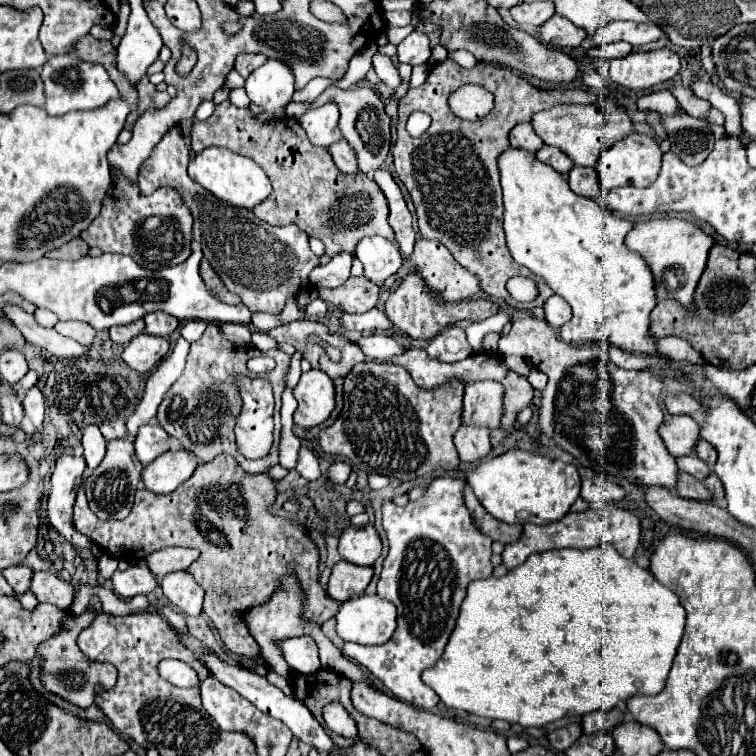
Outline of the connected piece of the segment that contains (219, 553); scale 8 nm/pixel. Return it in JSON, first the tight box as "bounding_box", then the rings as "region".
{"bounding_box":[74,456,340,658],"region":[[[216,456],[212,462],[198,466],[196,472],[184,484],[180,484],[176,492],[172,492],[168,496],[158,496],[158,494],[152,494],[148,490],[138,490],[132,512],[124,520],[98,520],[96,514],[88,506],[86,494],[82,492],[84,486],[86,486],[86,476],[82,478],[82,484],[80,484],[78,496],[76,496],[74,526],[82,534],[86,534],[94,544],[98,544],[104,552],[112,554],[114,558],[128,560],[128,556],[130,556],[130,558],[138,560],[142,552],[146,552],[146,556],[148,556],[150,552],[156,552],[156,550],[166,548],[166,546],[192,546],[192,548],[198,548],[202,552],[200,558],[188,568],[188,572],[192,572],[196,582],[200,586],[204,586],[204,590],[206,590],[204,614],[218,628],[220,638],[224,640],[226,648],[236,652],[236,654],[244,654],[250,658],[256,658],[260,654],[260,648],[254,642],[254,638],[248,634],[244,620],[236,620],[236,616],[242,616],[246,610],[266,602],[270,598],[270,594],[276,590],[278,578],[288,574],[288,572],[298,574],[300,584],[306,592],[304,616],[308,620],[316,620],[318,624],[324,624],[340,608],[336,600],[326,596],[326,592],[322,590],[322,586],[318,582],[318,550],[316,550],[316,544],[310,540],[308,534],[304,534],[300,524],[296,524],[292,520],[276,518],[268,512],[268,506],[276,498],[274,480],[270,480],[264,474],[244,472],[234,462],[234,458],[230,458],[230,456]]]}

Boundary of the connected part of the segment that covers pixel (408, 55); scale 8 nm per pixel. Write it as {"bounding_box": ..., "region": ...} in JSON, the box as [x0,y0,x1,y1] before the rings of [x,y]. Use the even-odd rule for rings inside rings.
{"bounding_box":[396,30,430,66],"region":[[[418,30],[408,34],[396,48],[398,48],[398,60],[406,62],[410,66],[420,66],[430,58],[428,36]]]}

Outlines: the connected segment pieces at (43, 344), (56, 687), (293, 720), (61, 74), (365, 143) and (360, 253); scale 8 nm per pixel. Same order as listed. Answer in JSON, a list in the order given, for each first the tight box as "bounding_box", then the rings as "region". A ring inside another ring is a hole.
[{"bounding_box":[2,306,86,358],"region":[[[4,306],[2,310],[6,312],[6,316],[12,322],[18,324],[18,330],[22,332],[22,336],[30,344],[46,350],[48,354],[58,356],[58,358],[80,358],[82,352],[86,352],[86,348],[82,344],[74,342],[72,338],[60,336],[56,330],[46,330],[46,328],[38,326],[34,322],[34,316],[32,314],[26,314],[18,306]]]},{"bounding_box":[38,612,116,708],"region":[[[84,612],[82,616],[70,616],[64,620],[64,630],[50,638],[50,640],[44,640],[40,646],[38,646],[38,654],[44,658],[44,670],[42,670],[42,682],[44,686],[62,696],[64,700],[76,704],[76,706],[82,706],[82,708],[88,708],[92,706],[94,702],[94,686],[96,684],[102,684],[104,688],[112,688],[116,684],[116,668],[110,666],[110,664],[98,664],[98,662],[90,662],[78,648],[76,644],[76,638],[78,634],[84,630],[84,626],[88,626],[92,620],[94,620],[94,612]]]},{"bounding_box":[200,652,336,752],"region":[[[202,652],[200,658],[202,658],[204,666],[208,666],[208,670],[210,670],[210,674],[212,674],[214,678],[218,678],[222,684],[234,688],[238,694],[242,694],[246,700],[250,700],[250,702],[252,702],[254,706],[258,706],[262,712],[266,712],[266,714],[282,720],[282,722],[290,728],[290,732],[294,734],[294,738],[298,738],[300,742],[310,744],[310,746],[314,746],[314,748],[318,748],[318,750],[322,750],[322,752],[330,752],[332,748],[336,748],[336,744],[334,744],[334,742],[330,740],[330,736],[324,732],[324,728],[320,726],[320,722],[316,722],[316,718],[314,718],[312,712],[304,706],[304,702],[300,702],[300,700],[296,700],[296,698],[284,696],[282,690],[278,690],[276,686],[272,686],[272,684],[266,680],[266,676],[252,674],[252,672],[248,672],[248,670],[242,668],[242,666],[230,666],[230,664],[226,664],[222,658],[218,658],[214,652]]]},{"bounding_box":[40,54,120,116],"region":[[[74,54],[66,56],[52,56],[40,70],[44,92],[46,92],[46,104],[50,116],[62,116],[70,110],[94,110],[100,106],[106,106],[110,100],[120,98],[114,82],[110,80],[108,72],[102,72],[100,64],[90,64]]]},{"bounding_box":[286,86,390,176],"region":[[[330,86],[312,102],[290,102],[286,106],[286,116],[300,120],[300,116],[304,112],[308,112],[316,106],[322,106],[326,102],[338,104],[338,108],[340,108],[340,130],[342,130],[344,138],[354,146],[356,156],[358,156],[358,166],[364,168],[366,176],[372,176],[372,172],[384,164],[388,150],[390,150],[390,118],[384,110],[384,102],[380,100],[380,96],[372,88],[366,88],[366,86],[364,88],[354,86],[348,90],[342,90],[338,86]],[[358,124],[360,124],[360,132],[356,128]]]},{"bounding_box":[356,236,402,286],"region":[[[380,236],[362,238],[356,246],[356,258],[364,264],[364,276],[380,286],[402,266],[398,246],[394,242],[388,242],[388,238]]]}]

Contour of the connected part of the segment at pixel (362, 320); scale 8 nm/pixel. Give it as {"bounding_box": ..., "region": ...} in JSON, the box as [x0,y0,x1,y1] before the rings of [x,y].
{"bounding_box":[342,308,396,332],"region":[[[372,308],[364,314],[342,314],[342,326],[344,330],[358,330],[358,332],[374,332],[374,330],[396,332],[388,316],[378,308]]]}

